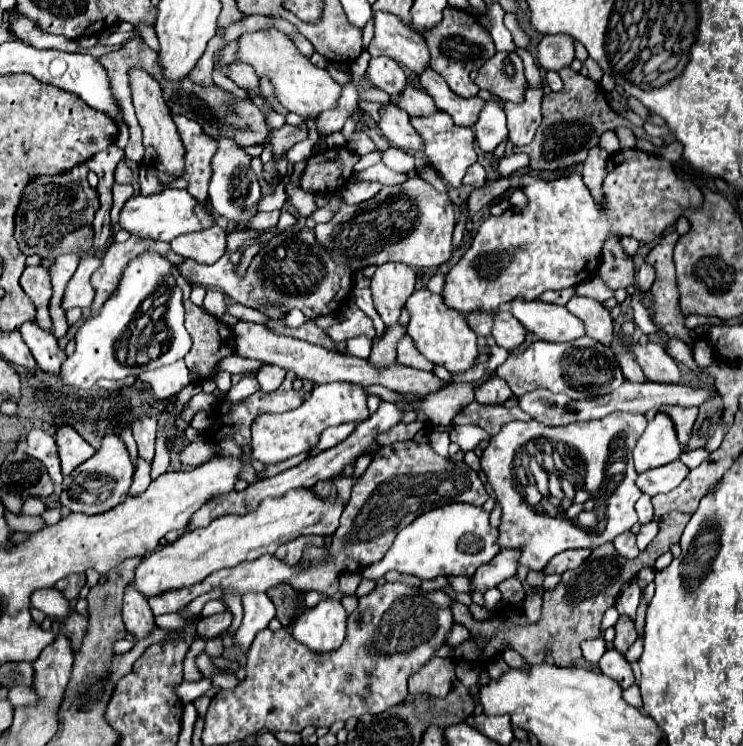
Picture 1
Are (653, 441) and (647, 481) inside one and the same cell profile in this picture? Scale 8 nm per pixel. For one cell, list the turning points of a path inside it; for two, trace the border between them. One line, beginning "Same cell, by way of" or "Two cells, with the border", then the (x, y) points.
Two cells, with the border (639, 473), (642, 473), (646, 470), (651, 470), (652, 468), (659, 468), (660, 466), (671, 464), (672, 462), (675, 462), (677, 459), (679, 459)

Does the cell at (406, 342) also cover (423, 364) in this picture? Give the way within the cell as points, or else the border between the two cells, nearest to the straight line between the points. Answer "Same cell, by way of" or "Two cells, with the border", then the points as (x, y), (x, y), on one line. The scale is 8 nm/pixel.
Same cell, by way of (411, 355)

